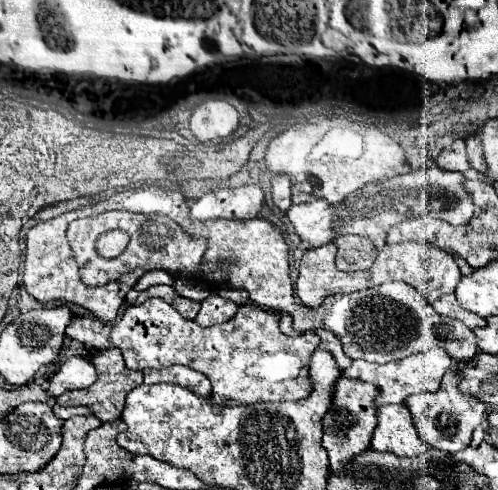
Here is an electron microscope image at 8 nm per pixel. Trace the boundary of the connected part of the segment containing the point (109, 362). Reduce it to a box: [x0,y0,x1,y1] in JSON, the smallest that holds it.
[58,348,142,422]

